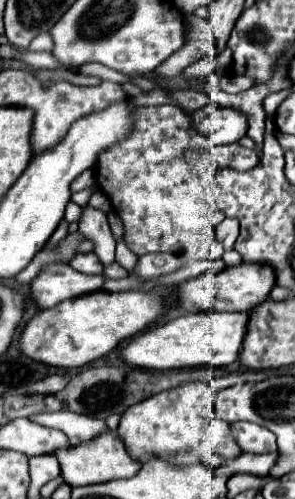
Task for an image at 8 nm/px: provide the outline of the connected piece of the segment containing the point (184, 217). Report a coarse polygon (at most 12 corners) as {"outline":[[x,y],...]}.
{"outline":[[177,105],[139,107],[97,181],[135,255],[217,259],[219,209],[185,153],[213,151]]}

